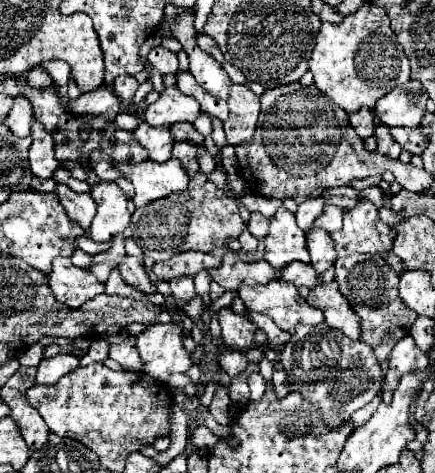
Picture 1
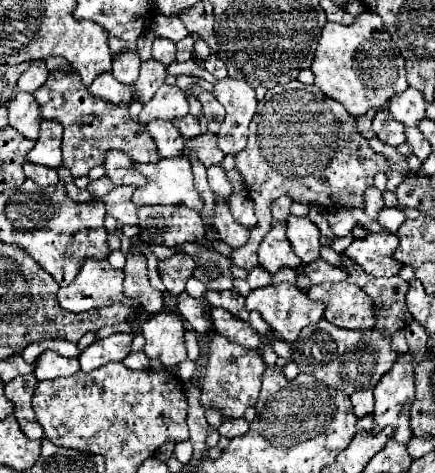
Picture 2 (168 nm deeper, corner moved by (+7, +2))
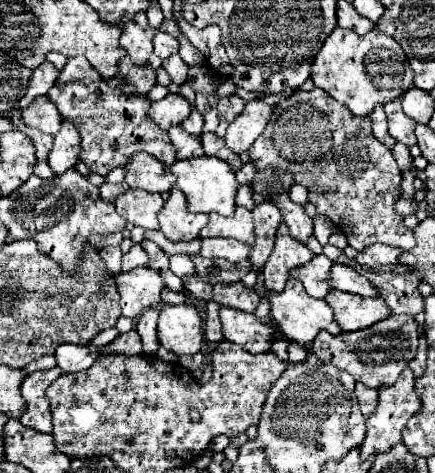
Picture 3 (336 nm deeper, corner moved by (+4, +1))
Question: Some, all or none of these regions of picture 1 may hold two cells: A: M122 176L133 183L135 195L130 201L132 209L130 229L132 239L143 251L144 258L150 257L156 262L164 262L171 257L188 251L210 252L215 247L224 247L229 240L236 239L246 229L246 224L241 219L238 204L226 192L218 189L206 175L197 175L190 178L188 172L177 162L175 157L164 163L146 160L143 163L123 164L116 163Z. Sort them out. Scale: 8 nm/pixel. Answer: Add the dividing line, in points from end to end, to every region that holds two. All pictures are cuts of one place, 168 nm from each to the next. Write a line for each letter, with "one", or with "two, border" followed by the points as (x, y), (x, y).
A: two, border (191, 178), (186, 189), (176, 191), (167, 197), (158, 198), (155, 201), (134, 208)

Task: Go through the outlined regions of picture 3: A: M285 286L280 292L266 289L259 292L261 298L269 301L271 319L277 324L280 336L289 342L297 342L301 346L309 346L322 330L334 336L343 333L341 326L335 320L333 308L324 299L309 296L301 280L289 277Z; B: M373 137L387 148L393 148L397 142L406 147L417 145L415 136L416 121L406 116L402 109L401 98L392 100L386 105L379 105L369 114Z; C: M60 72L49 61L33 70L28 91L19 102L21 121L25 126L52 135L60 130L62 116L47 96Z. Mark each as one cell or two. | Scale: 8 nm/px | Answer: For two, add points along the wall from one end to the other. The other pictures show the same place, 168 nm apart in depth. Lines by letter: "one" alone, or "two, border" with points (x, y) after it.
A: one
B: two, border (383, 105), (388, 132), (397, 141)
C: two, border (46, 95), (37, 96), (28, 106), (21, 110)

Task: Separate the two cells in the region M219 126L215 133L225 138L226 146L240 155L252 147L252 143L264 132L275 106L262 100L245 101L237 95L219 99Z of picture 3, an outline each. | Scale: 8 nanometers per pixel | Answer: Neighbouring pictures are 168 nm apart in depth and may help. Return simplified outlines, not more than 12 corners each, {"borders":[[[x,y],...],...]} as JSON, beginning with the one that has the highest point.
{"borders":[[[237,95],[219,99],[217,136],[225,138],[229,123],[244,110]],[[245,101],[226,146],[240,155],[264,132],[275,106]]]}

